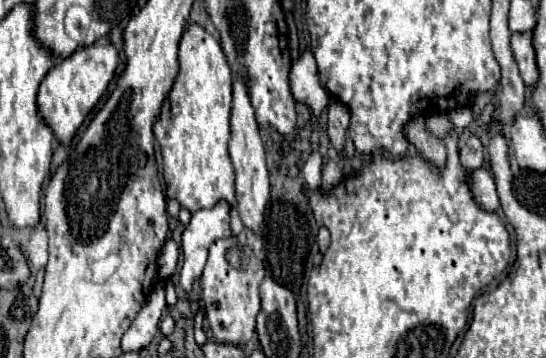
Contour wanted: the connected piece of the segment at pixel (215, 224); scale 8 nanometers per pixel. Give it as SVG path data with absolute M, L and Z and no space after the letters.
M218 203L212 209L200 209L192 213L192 219L186 225L186 231L182 233L184 265L178 275L178 285L186 293L190 293L194 289L194 283L202 277L208 259L208 247L216 239L232 235L228 211L228 203Z

